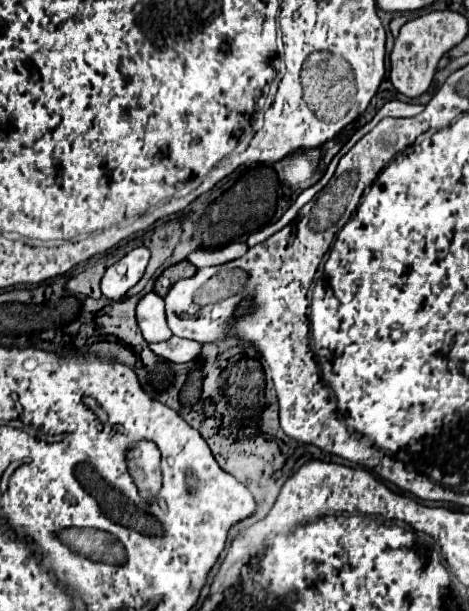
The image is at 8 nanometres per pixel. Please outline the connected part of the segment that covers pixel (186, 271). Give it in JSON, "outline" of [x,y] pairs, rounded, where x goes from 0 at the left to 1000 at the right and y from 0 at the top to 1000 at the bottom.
{"outline":[[[384,427],[358,440],[350,440],[345,447],[345,457],[354,457],[362,466],[384,460],[384,457],[397,457],[397,453],[409,453],[418,447],[418,437],[409,437],[405,427]]]}

